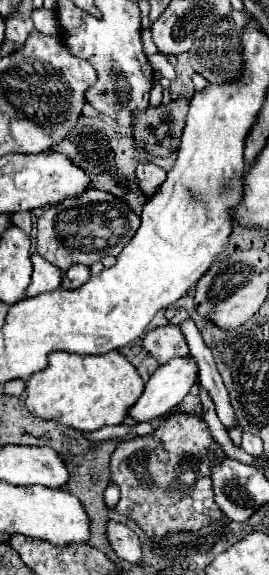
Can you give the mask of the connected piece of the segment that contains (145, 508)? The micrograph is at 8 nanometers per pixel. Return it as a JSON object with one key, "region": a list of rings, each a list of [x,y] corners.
{"region":[[[173,414],[155,436],[139,436],[115,448],[109,462],[109,482],[119,486],[121,498],[113,510],[135,518],[149,536],[163,536],[171,530],[193,530],[217,520],[223,512],[213,500],[209,468],[213,458],[223,458],[223,450],[211,438],[203,420],[193,414]]]}

